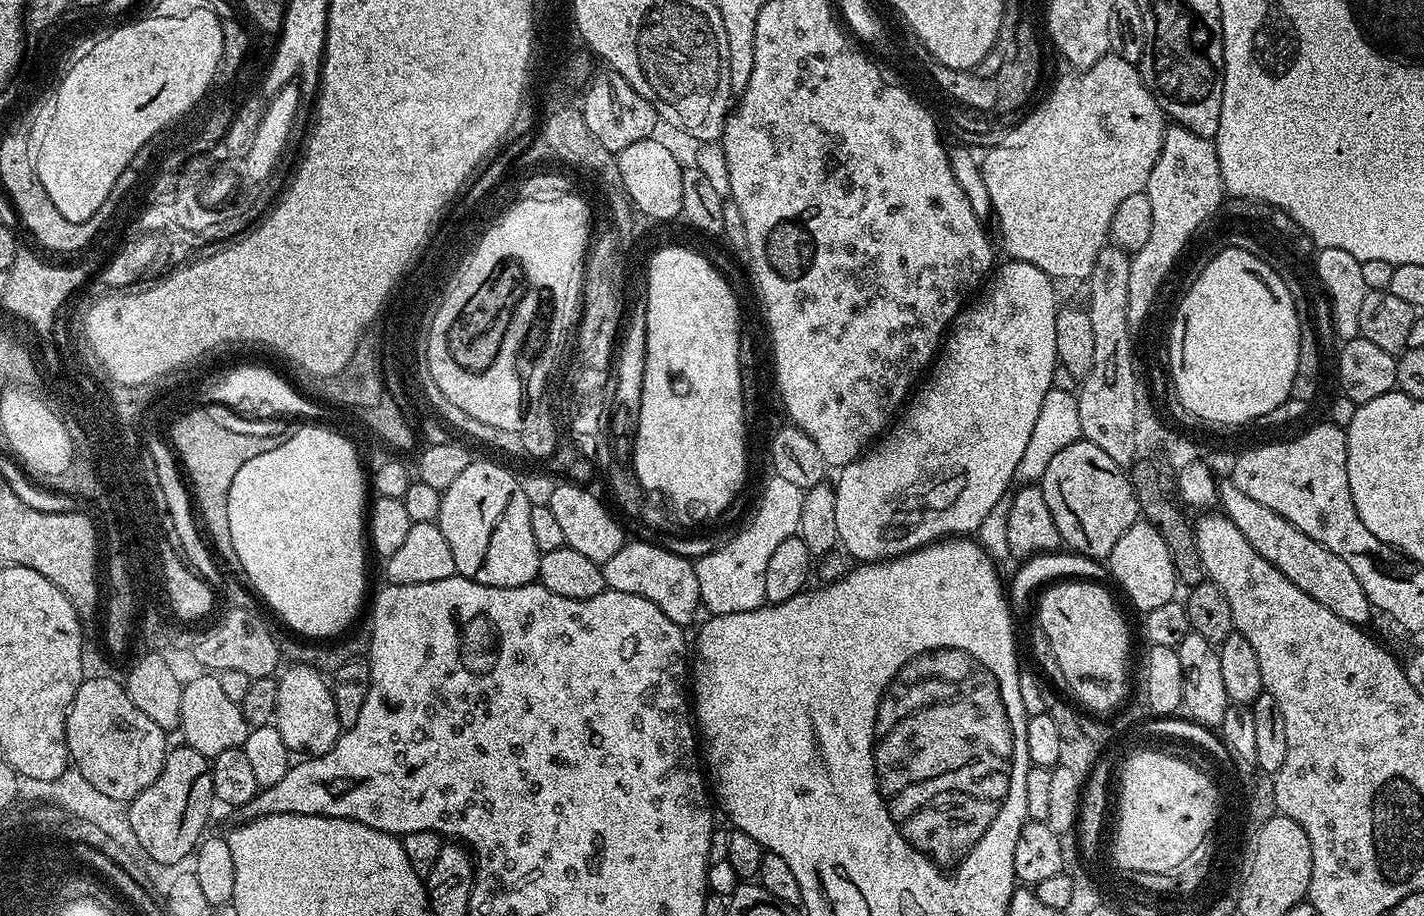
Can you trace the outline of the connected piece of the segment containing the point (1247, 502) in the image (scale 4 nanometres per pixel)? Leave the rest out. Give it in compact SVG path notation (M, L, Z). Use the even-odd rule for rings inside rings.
M1231 482L1220 484L1218 504L1223 515L1228 516L1230 522L1238 526L1238 530L1242 530L1246 542L1250 542L1250 546L1254 546L1254 550L1258 550L1258 554L1262 554L1266 562L1282 570L1282 574L1286 574L1286 578L1290 578L1294 586L1306 590L1306 594L1310 594L1314 602L1322 602L1326 610L1357 626L1367 625L1367 620L1374 616L1370 598L1366 598L1366 590L1362 590L1362 582L1358 582L1350 566L1346 566L1346 562L1342 562L1338 554L1326 550L1322 542L1314 542L1310 534L1302 534L1302 530L1298 530L1294 522L1286 522L1286 518L1282 518L1282 514L1274 514L1270 506L1262 506L1262 502L1246 498L1246 494L1242 494L1242 490L1238 490L1238 486Z

